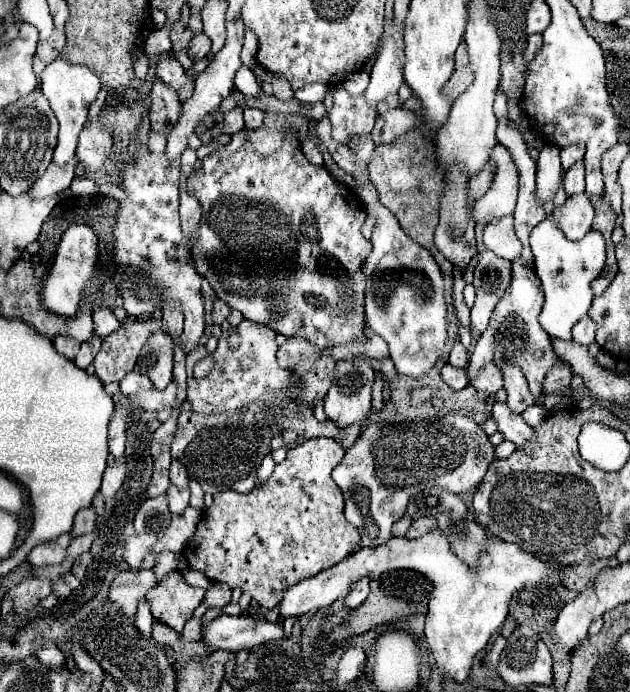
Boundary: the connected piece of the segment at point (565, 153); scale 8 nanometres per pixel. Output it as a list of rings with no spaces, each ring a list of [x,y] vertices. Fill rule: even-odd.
[[[580,142],[580,144],[572,144],[572,146],[566,146],[560,150],[560,160],[562,160],[562,166],[568,170],[574,162],[582,160],[584,158],[584,152],[586,152],[586,146]]]

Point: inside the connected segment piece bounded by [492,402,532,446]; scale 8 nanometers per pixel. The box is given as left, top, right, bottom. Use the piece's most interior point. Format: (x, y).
(514, 429)

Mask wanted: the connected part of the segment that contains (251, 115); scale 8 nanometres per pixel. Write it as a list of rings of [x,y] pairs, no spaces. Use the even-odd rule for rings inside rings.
[[[248,108],[244,110],[244,122],[246,122],[246,128],[248,130],[256,130],[260,126],[264,126],[264,112],[262,110],[256,110],[256,108]]]

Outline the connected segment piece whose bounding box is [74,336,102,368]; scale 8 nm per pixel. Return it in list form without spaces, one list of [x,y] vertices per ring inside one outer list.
[[[94,336],[94,338],[88,340],[88,342],[84,342],[84,344],[80,346],[78,356],[74,358],[76,366],[78,366],[78,368],[86,368],[86,366],[90,366],[90,364],[94,362],[98,350],[100,350],[100,344],[102,344],[102,338],[98,338],[98,336]]]

